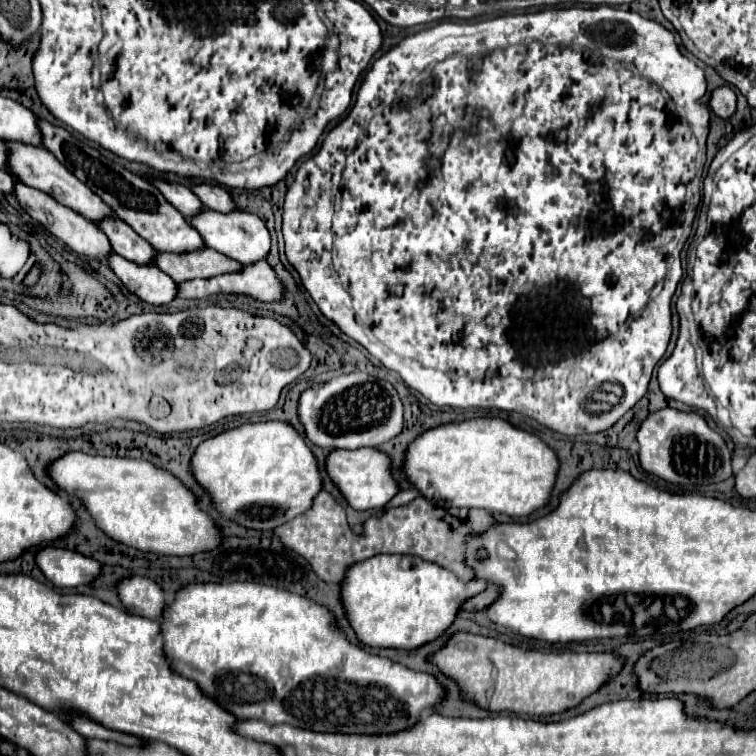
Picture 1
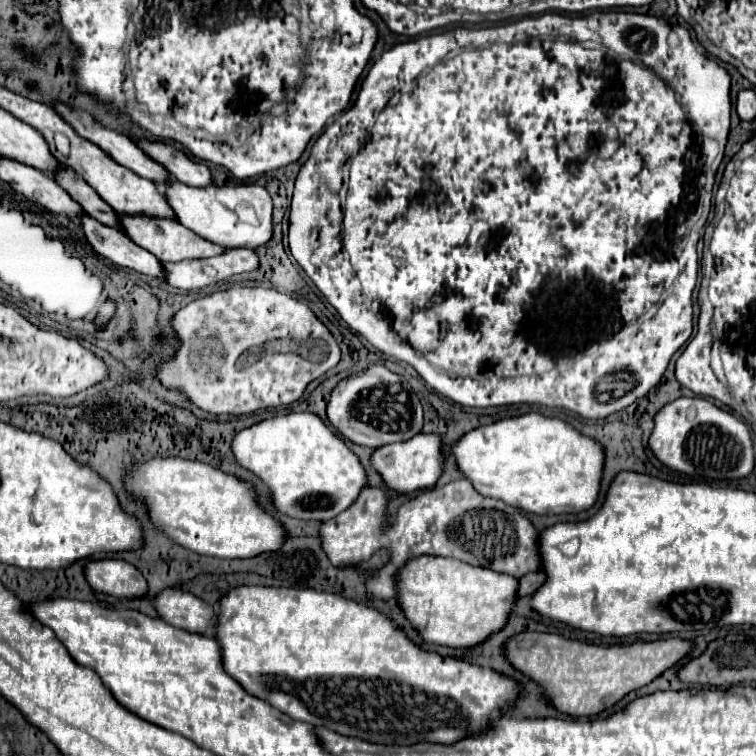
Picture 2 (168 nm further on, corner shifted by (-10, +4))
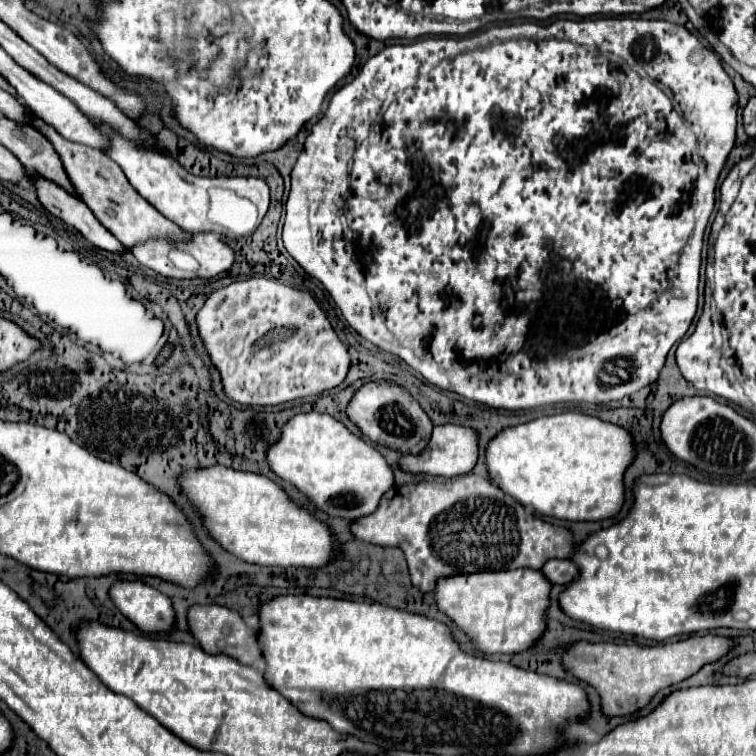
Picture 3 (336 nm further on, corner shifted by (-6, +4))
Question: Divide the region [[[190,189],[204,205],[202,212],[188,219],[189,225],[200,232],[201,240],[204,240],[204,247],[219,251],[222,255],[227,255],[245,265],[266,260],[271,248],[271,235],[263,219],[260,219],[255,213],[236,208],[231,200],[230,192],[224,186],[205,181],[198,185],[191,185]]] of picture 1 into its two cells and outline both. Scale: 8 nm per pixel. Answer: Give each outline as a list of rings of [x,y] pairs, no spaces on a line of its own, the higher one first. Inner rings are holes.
[[[205,181],[198,185],[191,185],[190,189],[200,199],[201,204],[209,207],[209,209],[214,209],[221,213],[231,212],[236,209],[236,205],[231,200],[230,192],[224,186],[211,181]]]
[[[203,207],[202,212],[192,215],[188,219],[189,225],[200,232],[204,247],[219,251],[239,263],[248,265],[257,261],[266,260],[271,248],[271,235],[265,227],[263,219],[255,213],[236,208],[234,211],[221,213],[209,207]]]

